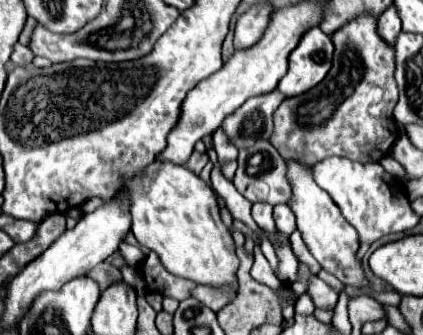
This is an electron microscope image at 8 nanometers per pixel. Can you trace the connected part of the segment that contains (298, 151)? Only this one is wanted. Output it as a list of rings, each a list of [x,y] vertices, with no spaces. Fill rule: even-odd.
[[[361,16],[335,32],[333,44],[333,68],[319,86],[313,86],[313,90],[307,90],[305,94],[293,98],[285,98],[281,102],[281,106],[275,110],[275,128],[269,142],[277,148],[283,160],[297,160],[305,166],[313,166],[329,156],[343,156],[363,164],[379,162],[381,158],[389,156],[397,140],[397,126],[393,120],[393,108],[397,104],[397,84],[393,78],[395,50],[379,38],[377,20],[369,16]]]

